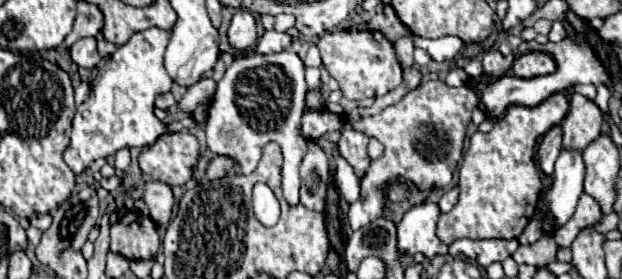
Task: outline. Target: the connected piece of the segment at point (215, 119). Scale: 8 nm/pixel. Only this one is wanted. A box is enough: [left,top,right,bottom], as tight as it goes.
[206,50,308,206]

